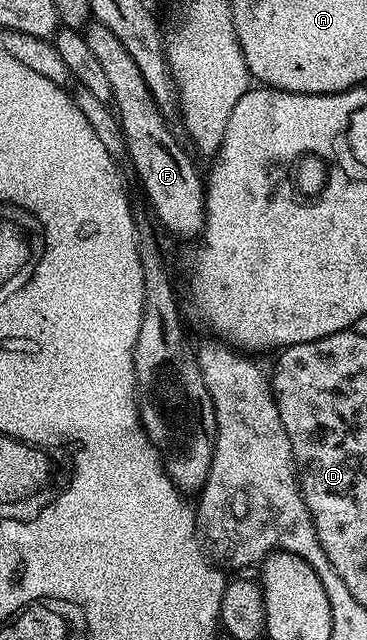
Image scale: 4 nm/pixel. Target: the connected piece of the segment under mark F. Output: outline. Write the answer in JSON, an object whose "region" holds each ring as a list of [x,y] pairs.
{"region":[[[97,23],[87,24],[84,36],[92,55],[96,55],[108,78],[112,105],[125,137],[125,152],[142,180],[142,187],[159,223],[178,237],[197,238],[206,227],[203,174],[202,177],[198,174],[193,159],[166,126],[167,118],[155,103],[152,91],[148,91],[148,83],[144,83],[140,67],[136,67],[132,55],[124,51],[124,43],[120,43],[120,39],[116,39],[108,27]]]}

